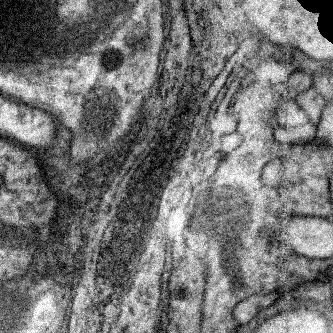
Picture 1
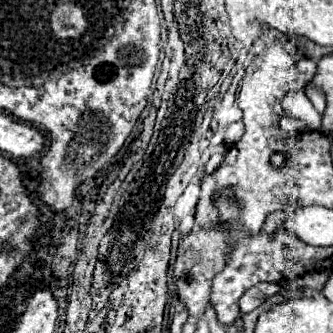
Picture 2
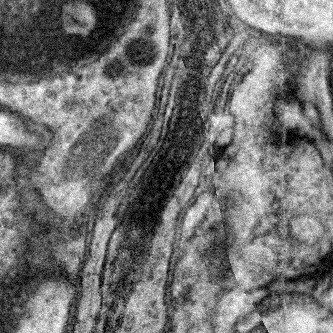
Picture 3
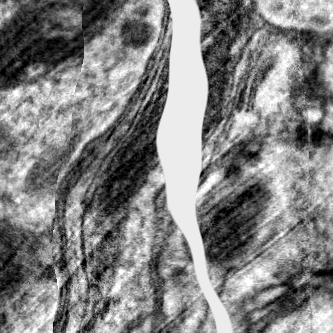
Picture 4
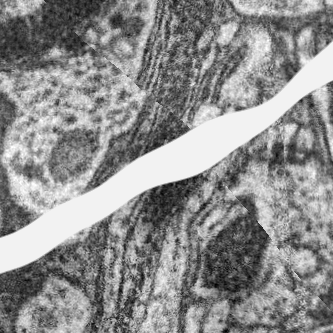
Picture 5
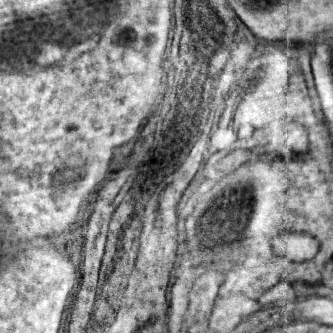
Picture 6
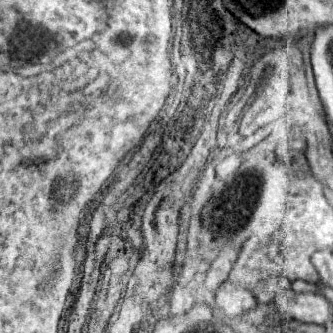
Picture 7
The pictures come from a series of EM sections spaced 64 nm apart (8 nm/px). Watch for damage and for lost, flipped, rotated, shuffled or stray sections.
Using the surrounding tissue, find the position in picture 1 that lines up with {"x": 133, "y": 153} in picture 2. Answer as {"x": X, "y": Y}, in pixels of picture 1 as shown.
{"x": 139, "y": 140}

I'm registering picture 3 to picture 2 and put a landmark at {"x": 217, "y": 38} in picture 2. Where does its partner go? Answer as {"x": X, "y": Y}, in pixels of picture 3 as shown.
{"x": 220, "y": 16}

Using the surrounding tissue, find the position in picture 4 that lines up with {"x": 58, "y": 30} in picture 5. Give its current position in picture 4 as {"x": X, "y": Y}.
{"x": 33, "y": 46}

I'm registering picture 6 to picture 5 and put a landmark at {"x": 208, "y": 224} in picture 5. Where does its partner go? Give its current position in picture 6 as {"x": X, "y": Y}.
{"x": 193, "y": 203}

